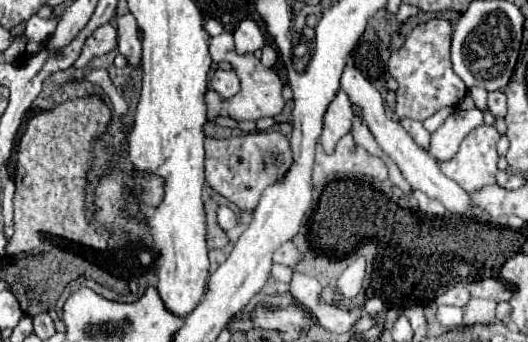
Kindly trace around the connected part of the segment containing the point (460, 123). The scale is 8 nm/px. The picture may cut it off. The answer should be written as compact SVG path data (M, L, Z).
M469 109L449 115L445 123L431 135L429 155L437 163L453 159L465 135L479 125L483 125L483 113L479 109Z

